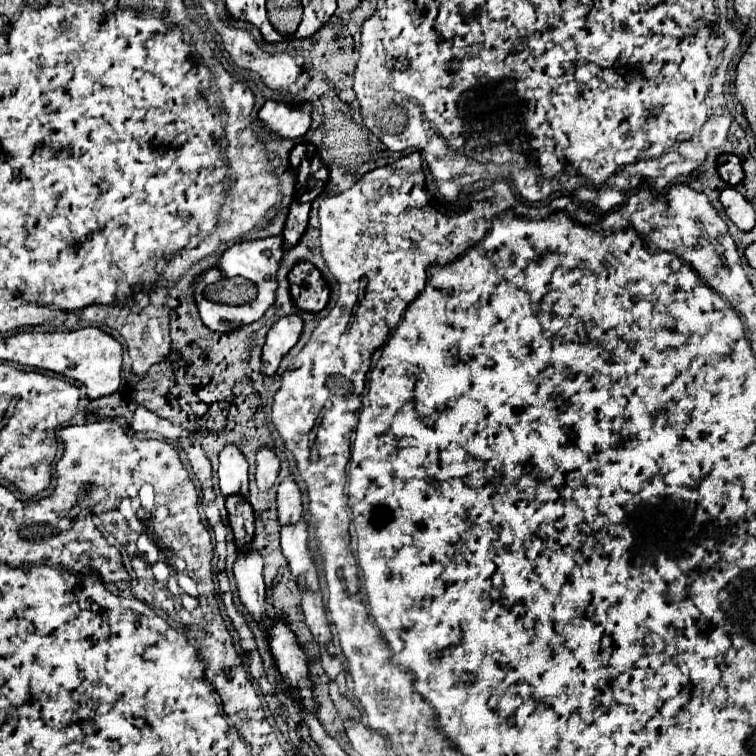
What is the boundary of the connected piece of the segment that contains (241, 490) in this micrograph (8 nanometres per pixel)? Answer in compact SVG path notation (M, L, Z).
M227 444L219 452L219 486L223 496L231 494L249 494L249 480L247 480L247 460L243 452L235 444Z

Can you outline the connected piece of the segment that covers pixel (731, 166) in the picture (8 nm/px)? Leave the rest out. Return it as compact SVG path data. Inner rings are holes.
M721 154L717 158L717 168L719 168L719 176L731 186L737 186L743 180L741 160L735 154Z

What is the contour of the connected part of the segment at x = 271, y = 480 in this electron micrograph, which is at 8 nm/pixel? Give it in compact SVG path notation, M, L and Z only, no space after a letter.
M261 446L257 450L257 472L255 472L259 490L269 490L277 482L277 474L279 474L279 458L275 450Z

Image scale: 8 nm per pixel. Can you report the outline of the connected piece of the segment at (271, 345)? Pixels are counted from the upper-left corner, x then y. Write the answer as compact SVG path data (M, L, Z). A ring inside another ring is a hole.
M285 316L277 320L267 332L267 342L263 346L263 374L273 376L279 368L281 358L297 344L303 330L301 316Z

